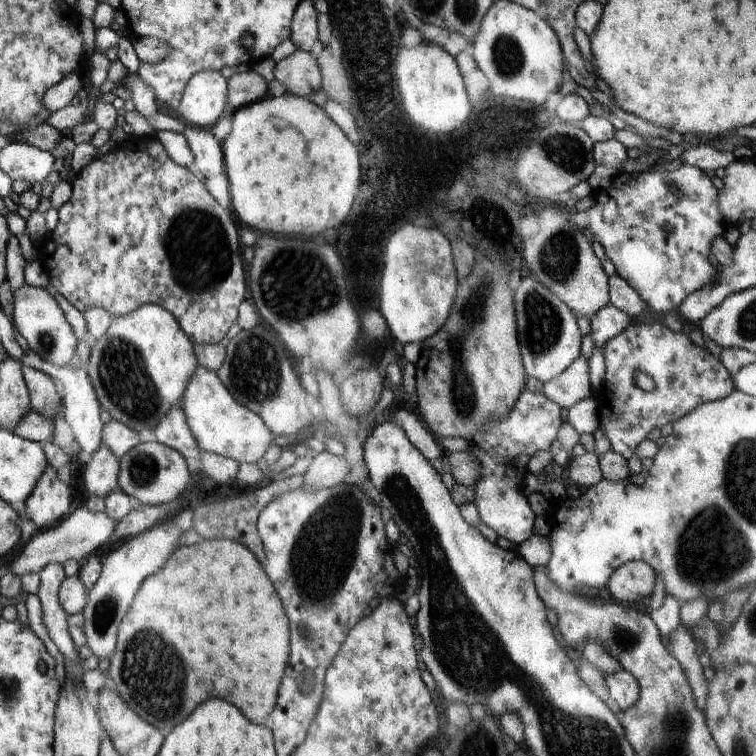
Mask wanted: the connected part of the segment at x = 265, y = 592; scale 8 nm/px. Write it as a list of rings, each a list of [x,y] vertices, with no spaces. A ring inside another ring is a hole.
[[[204,539],[202,542],[189,546],[182,545],[179,549],[176,549],[172,554],[172,558],[170,558],[170,562],[158,574],[146,578],[136,591],[129,611],[122,619],[117,630],[117,647],[110,657],[111,666],[108,669],[109,684],[114,687],[119,696],[123,698],[123,701],[130,704],[132,710],[136,710],[136,714],[142,720],[157,728],[164,736],[170,734],[170,730],[174,728],[172,726],[174,722],[178,722],[182,718],[188,718],[190,712],[194,710],[194,706],[198,706],[198,702],[206,702],[206,698],[210,698],[212,694],[214,694],[214,698],[224,698],[226,702],[234,704],[250,722],[264,725],[269,714],[276,706],[281,678],[285,673],[289,656],[289,618],[279,596],[276,596],[276,589],[270,578],[268,578],[263,565],[260,564],[260,561],[250,550],[239,542],[230,539]]]

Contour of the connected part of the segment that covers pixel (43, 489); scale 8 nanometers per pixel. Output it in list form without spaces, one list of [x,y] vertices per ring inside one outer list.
[[[47,464],[41,479],[25,502],[30,520],[36,524],[38,532],[56,527],[60,518],[68,514],[70,504],[68,485],[58,476],[57,470]]]

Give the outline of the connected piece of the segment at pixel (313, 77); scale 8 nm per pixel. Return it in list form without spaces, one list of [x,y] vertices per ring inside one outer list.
[[[297,49],[275,64],[274,78],[286,86],[288,93],[306,97],[322,88],[322,73],[318,61],[309,52]]]

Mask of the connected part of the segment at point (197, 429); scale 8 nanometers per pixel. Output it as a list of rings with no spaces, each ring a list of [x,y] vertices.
[[[200,365],[196,367],[181,401],[184,402],[182,410],[186,415],[187,425],[202,451],[233,458],[238,464],[243,462],[260,464],[272,440],[276,438],[262,418],[253,410],[236,402],[218,375],[206,367]]]

